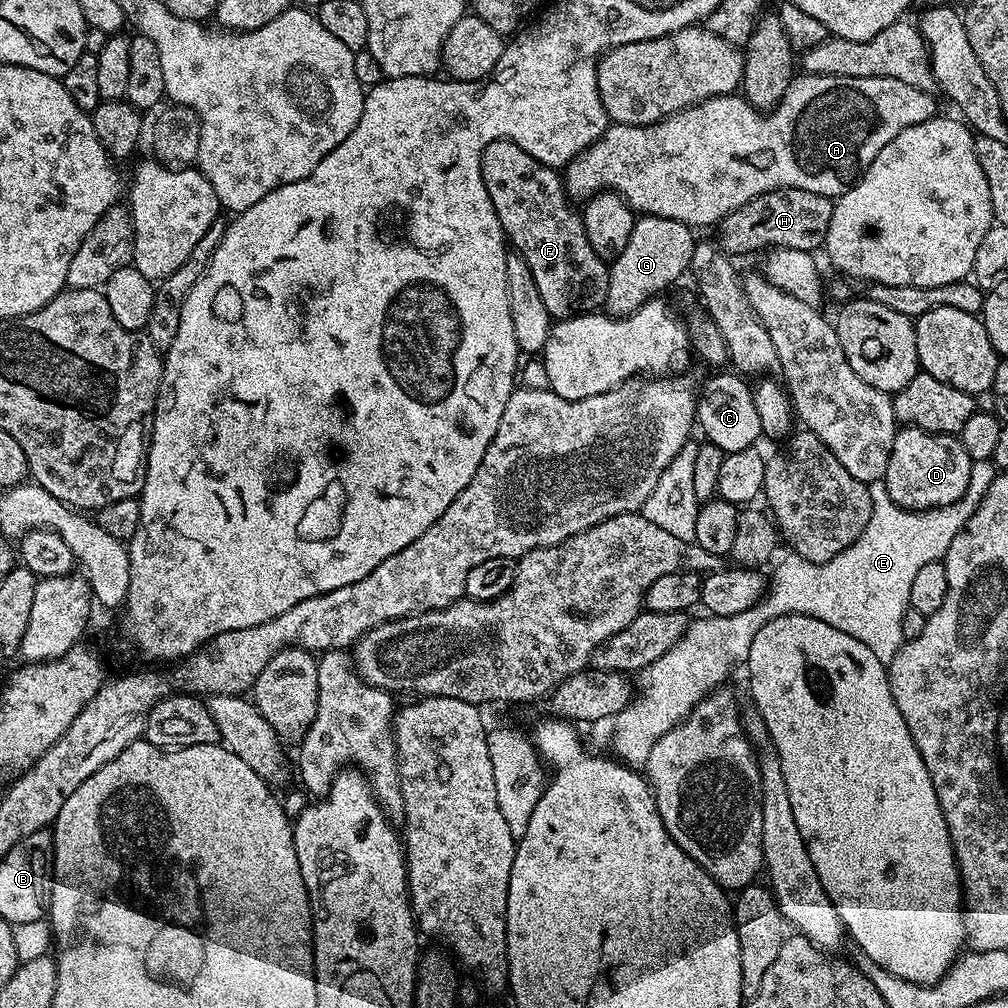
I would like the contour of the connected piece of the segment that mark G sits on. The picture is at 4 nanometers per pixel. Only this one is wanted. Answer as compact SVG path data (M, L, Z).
M641 215L634 230L630 230L630 242L626 250L611 261L608 269L608 289L604 308L610 316L629 316L634 314L647 300L659 297L692 266L694 246L697 237L692 237L693 229L674 218Z

